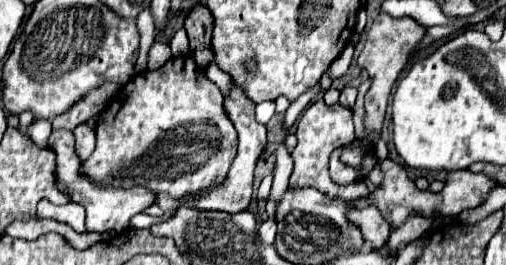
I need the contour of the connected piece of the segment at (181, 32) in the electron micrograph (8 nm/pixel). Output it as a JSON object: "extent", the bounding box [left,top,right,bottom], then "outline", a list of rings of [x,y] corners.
{"extent":[169,28,189,57],"outline":[[[184,28],[179,29],[173,38],[170,40],[169,46],[171,48],[172,56],[179,57],[182,55],[189,55],[189,40],[187,32]]]}

